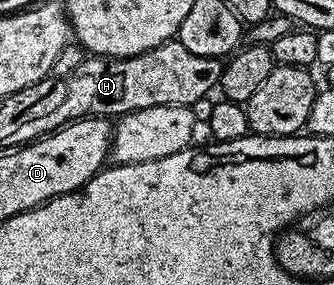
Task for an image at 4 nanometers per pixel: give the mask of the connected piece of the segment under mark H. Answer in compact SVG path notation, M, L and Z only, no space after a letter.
M175 37L127 59L84 57L74 75L70 76L65 101L61 101L61 105L57 105L57 109L46 117L36 117L34 121L27 122L21 132L22 138L34 141L74 120L88 117L122 117L150 107L194 108L195 103L218 88L224 66L223 59L189 53L189 49L185 49L185 45L181 45Z

